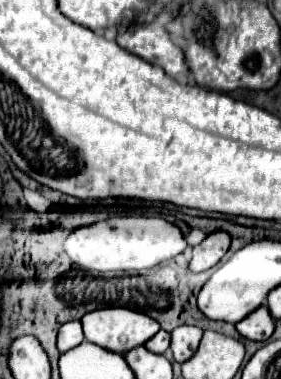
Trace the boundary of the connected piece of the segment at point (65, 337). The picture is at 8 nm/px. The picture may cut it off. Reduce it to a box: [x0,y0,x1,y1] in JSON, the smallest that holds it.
[57,321,83,353]

